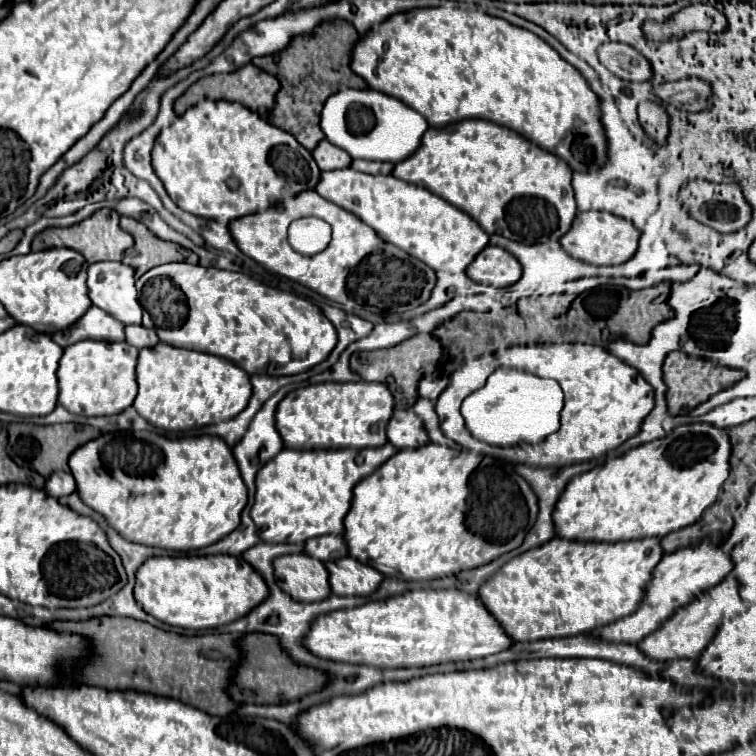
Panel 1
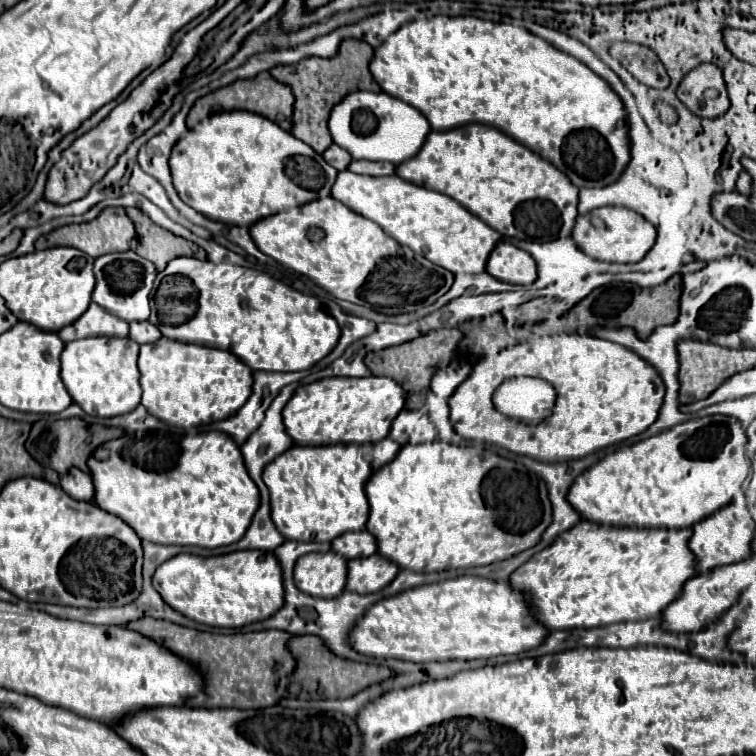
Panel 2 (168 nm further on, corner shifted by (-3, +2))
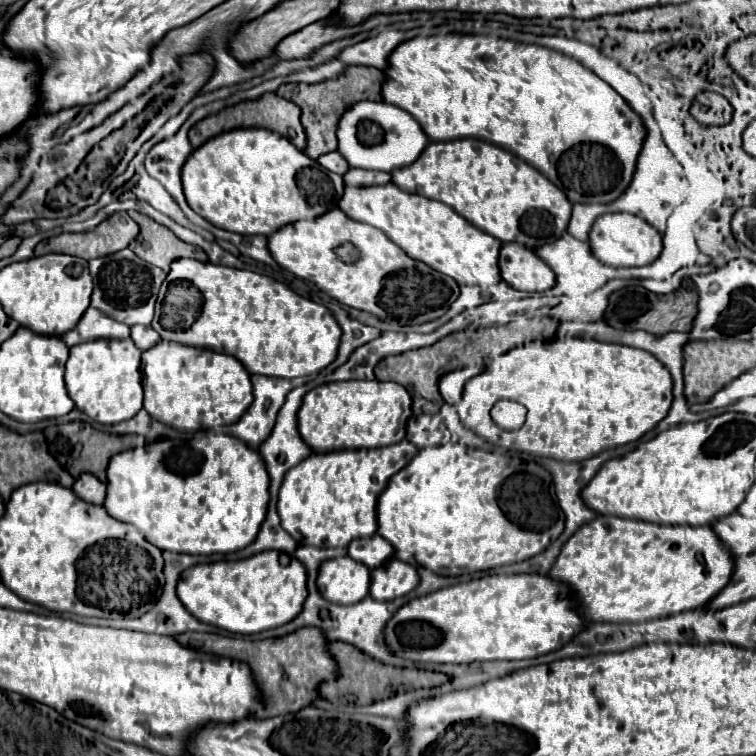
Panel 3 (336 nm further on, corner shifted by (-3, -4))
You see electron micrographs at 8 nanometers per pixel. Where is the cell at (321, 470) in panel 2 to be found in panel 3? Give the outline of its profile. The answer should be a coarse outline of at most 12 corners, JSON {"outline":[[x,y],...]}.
{"outline":[[409,440],[315,452],[279,490],[281,526],[317,548],[377,532]]}

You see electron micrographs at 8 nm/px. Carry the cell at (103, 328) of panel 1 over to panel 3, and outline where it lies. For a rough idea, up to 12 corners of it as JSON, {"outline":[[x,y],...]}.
{"outline":[[90,306],[61,336],[67,346],[95,338],[127,338],[130,327]]}

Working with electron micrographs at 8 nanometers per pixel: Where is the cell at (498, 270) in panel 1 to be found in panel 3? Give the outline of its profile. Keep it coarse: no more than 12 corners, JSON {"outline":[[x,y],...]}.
{"outline":[[503,244],[501,278],[523,292],[553,288],[555,274],[529,248]]}

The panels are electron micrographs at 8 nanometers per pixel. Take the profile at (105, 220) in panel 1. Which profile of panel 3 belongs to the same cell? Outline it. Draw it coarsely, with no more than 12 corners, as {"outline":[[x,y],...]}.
{"outline":[[117,212],[83,234],[41,241],[49,253],[101,258],[127,248],[139,226]]}

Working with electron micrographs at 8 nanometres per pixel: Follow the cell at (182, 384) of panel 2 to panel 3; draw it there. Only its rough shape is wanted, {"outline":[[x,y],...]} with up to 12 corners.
{"outline":[[165,340],[143,352],[149,416],[235,424],[253,400],[237,358]]}

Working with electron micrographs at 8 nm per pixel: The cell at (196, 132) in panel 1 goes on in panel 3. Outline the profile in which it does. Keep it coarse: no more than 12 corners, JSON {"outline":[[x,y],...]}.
{"outline":[[237,128],[181,170],[217,228],[271,236],[337,208],[343,178]]}

